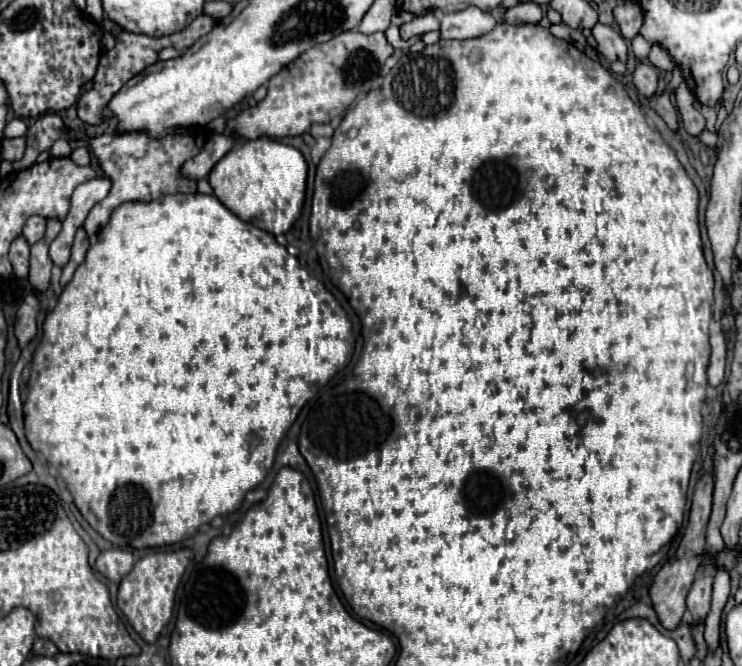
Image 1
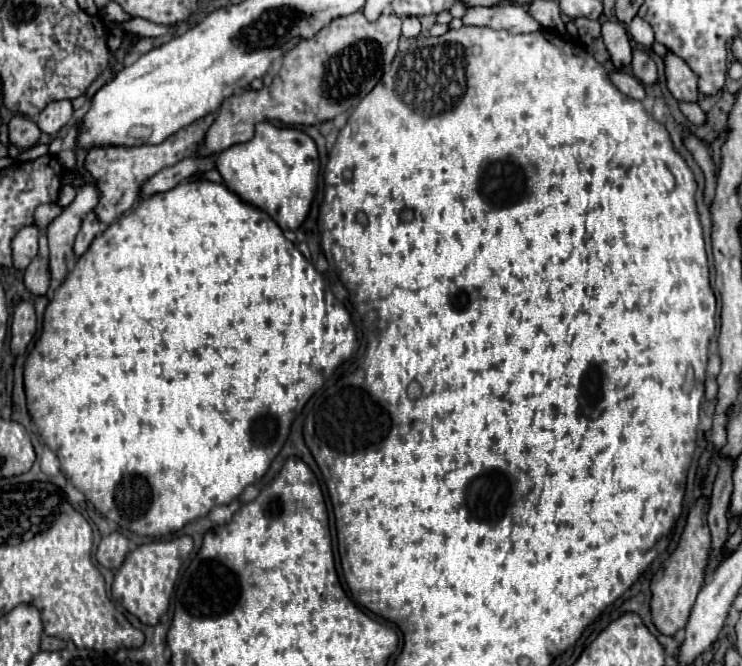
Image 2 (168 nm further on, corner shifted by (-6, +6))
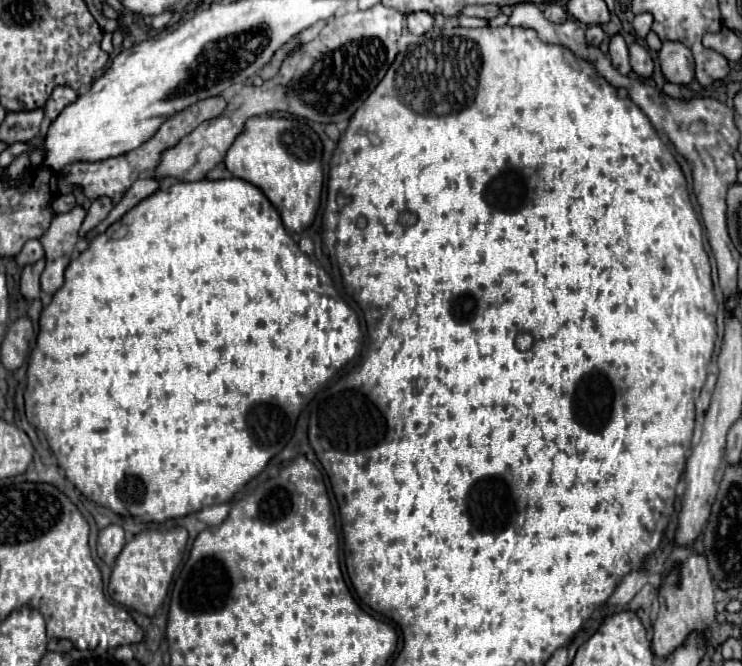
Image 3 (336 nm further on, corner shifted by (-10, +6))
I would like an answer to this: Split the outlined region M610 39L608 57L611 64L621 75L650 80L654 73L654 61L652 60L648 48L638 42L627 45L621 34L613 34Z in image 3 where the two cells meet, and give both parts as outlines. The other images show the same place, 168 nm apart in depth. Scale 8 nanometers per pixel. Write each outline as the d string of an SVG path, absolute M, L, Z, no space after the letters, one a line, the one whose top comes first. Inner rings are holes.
M617 33L608 38L610 39L608 57L610 58L613 67L615 67L617 72L621 73L621 75L633 75L628 45L625 43L624 37Z
M637 40L628 45L628 50L633 75L642 80L650 80L652 73L654 73L654 61L648 52L648 48Z

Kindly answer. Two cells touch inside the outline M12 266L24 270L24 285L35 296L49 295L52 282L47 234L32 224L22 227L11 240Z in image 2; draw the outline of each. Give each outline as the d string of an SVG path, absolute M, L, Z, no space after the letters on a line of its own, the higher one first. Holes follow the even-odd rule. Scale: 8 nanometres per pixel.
M32 224L22 227L11 240L12 266L20 270L27 270L32 259L38 252L38 237L41 230Z
M40 232L38 237L38 252L32 259L27 270L24 270L24 285L35 296L49 295L52 282L50 270L50 251L48 249L47 234Z

